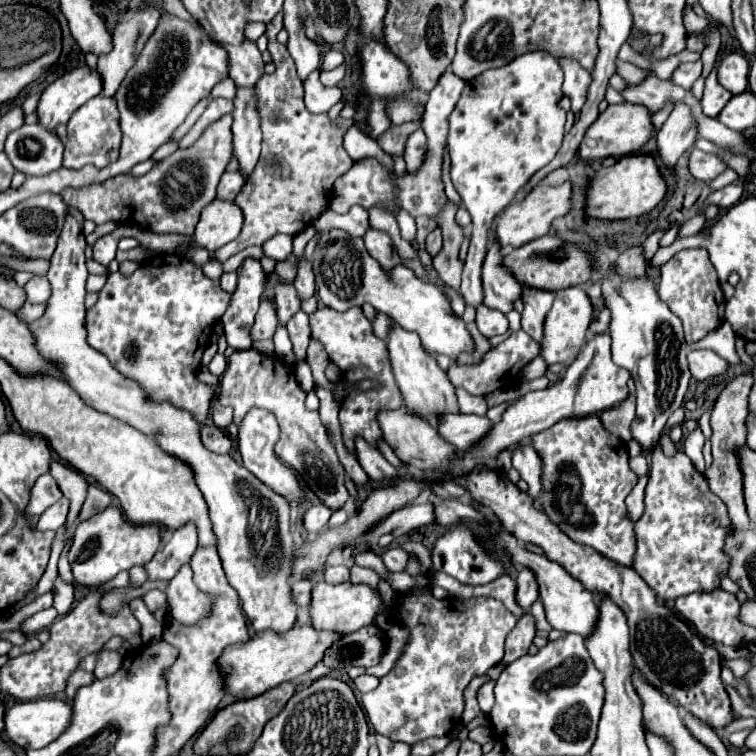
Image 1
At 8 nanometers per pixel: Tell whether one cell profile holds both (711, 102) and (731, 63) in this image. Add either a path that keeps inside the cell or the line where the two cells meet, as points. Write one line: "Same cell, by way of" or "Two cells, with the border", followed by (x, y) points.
Two cells, with the border (717, 67), (717, 79), (720, 83), (720, 86), (723, 86), (724, 88), (726, 88), (726, 90), (729, 90), (733, 95)

